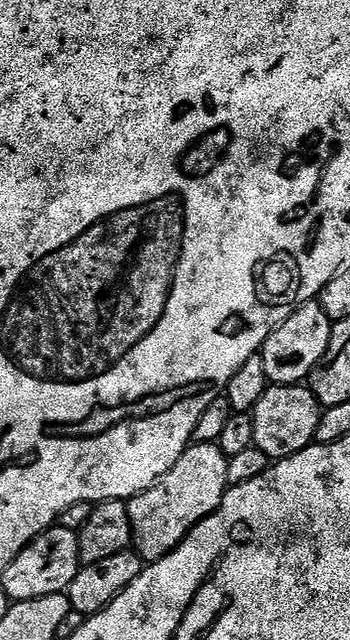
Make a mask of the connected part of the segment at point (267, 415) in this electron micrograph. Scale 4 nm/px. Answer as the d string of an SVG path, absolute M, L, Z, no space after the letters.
M270 385L266 393L262 393L262 401L258 401L256 408L250 412L254 421L254 446L262 449L269 460L289 459L316 442L321 410L320 402L307 386Z

